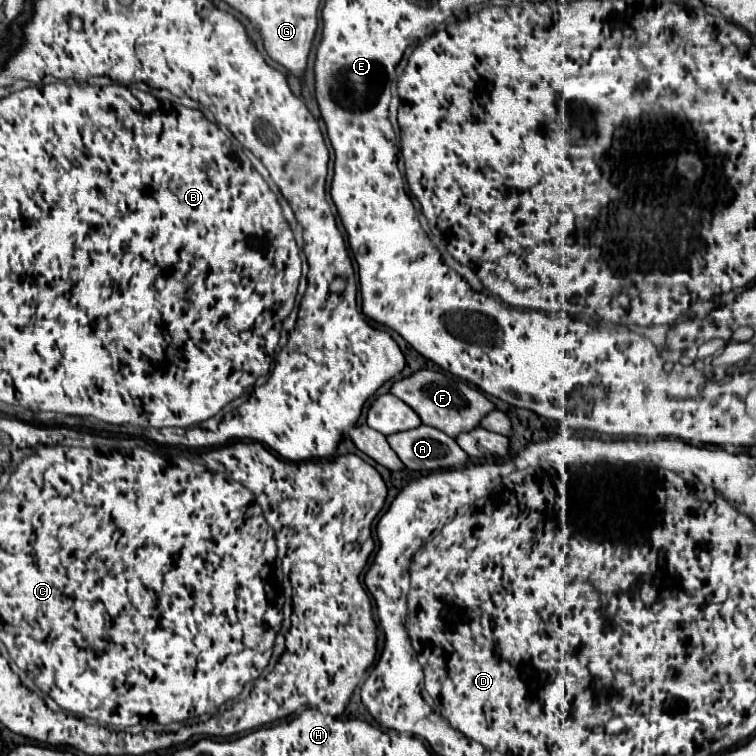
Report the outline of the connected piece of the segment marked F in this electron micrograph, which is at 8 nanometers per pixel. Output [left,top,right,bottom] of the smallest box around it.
[390,369,494,437]

